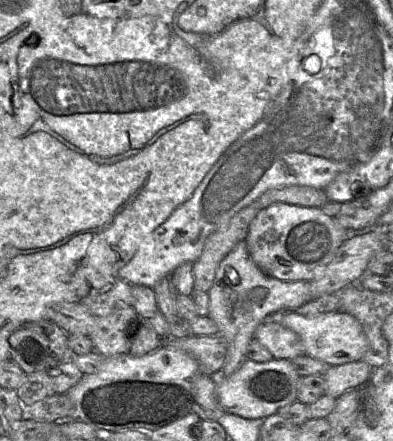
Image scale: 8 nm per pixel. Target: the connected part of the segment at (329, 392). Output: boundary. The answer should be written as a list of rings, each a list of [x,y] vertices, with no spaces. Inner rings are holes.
[[[362,360],[343,365],[331,365],[322,376],[325,395],[338,398],[349,390],[357,389],[368,381],[372,370],[373,368]]]

